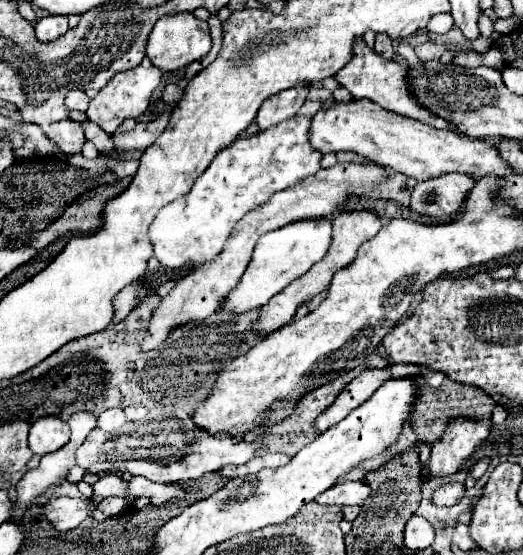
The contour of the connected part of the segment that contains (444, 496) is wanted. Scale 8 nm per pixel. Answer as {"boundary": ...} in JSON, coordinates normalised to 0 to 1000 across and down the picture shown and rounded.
{"boundary":[[[880,867],[853,870],[841,881],[834,881],[830,910],[872,910],[887,895],[887,885],[891,885],[891,877]]]}

